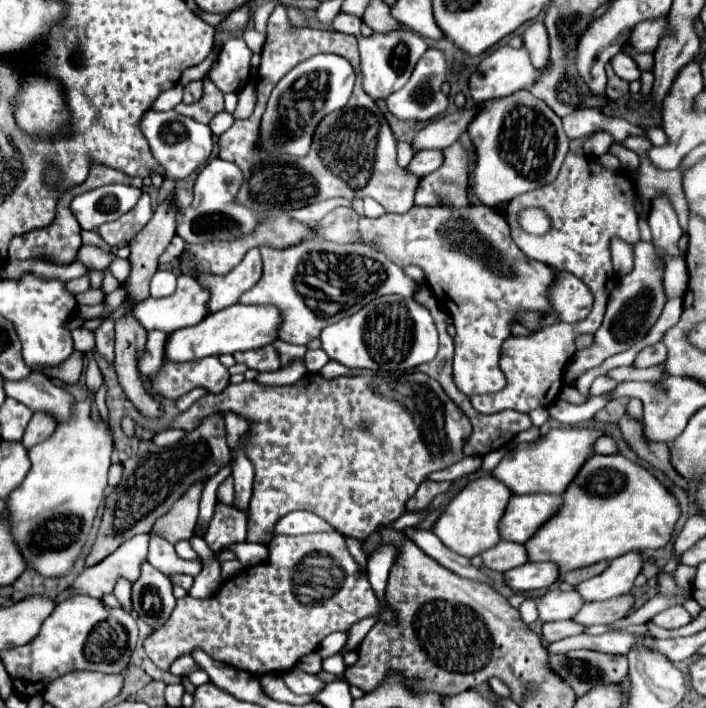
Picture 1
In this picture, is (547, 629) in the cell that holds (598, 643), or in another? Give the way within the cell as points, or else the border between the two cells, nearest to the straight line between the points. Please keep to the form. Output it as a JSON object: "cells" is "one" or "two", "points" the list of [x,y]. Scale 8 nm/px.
{"cells":"two","points":[[546,644],[557,642],[558,640],[563,640],[564,638],[569,638],[583,633]]}

